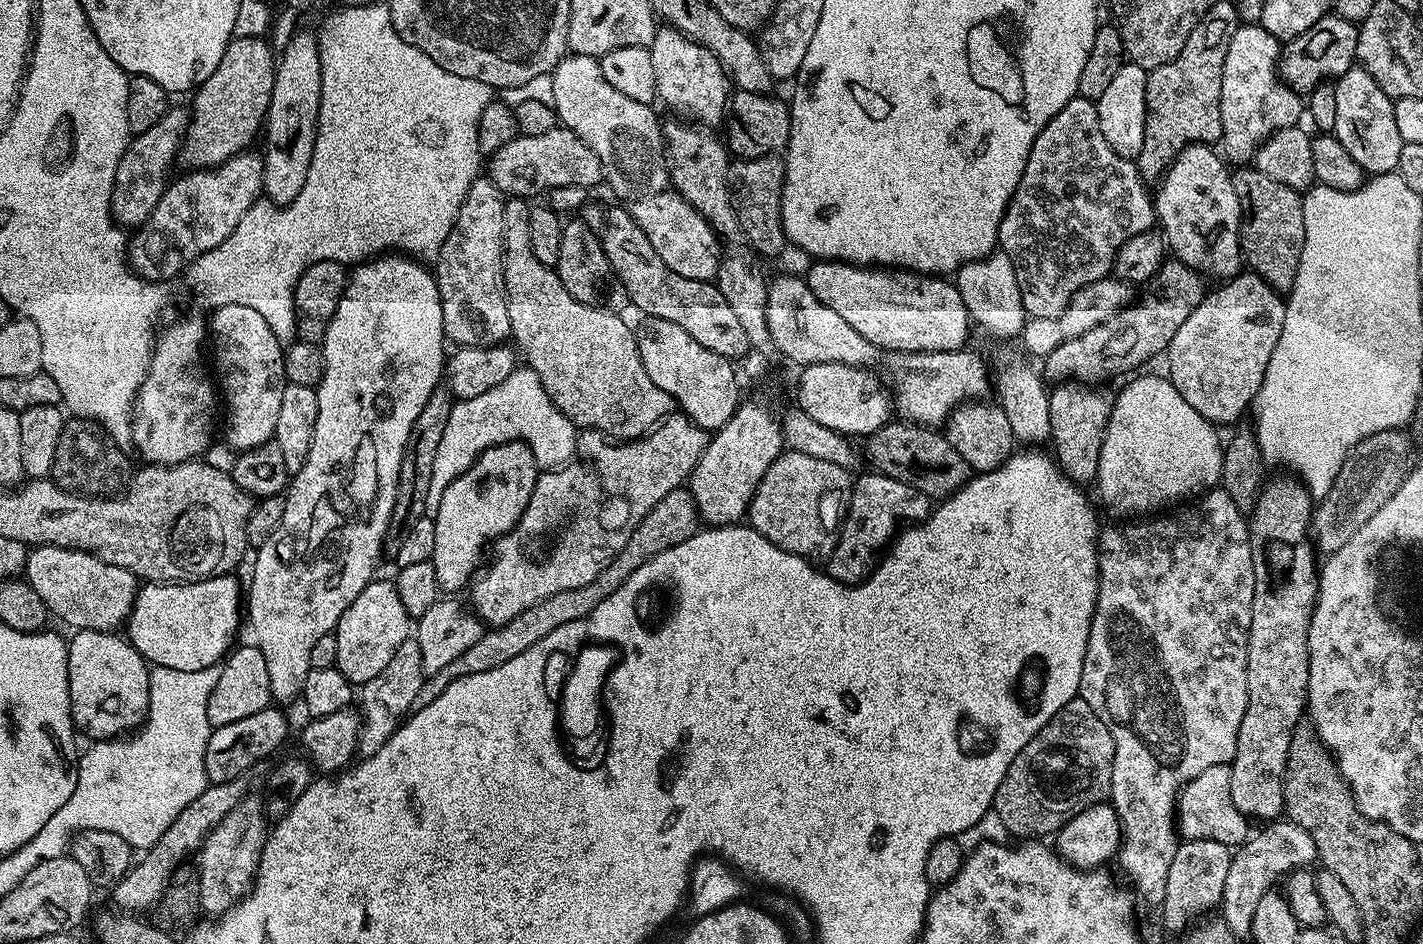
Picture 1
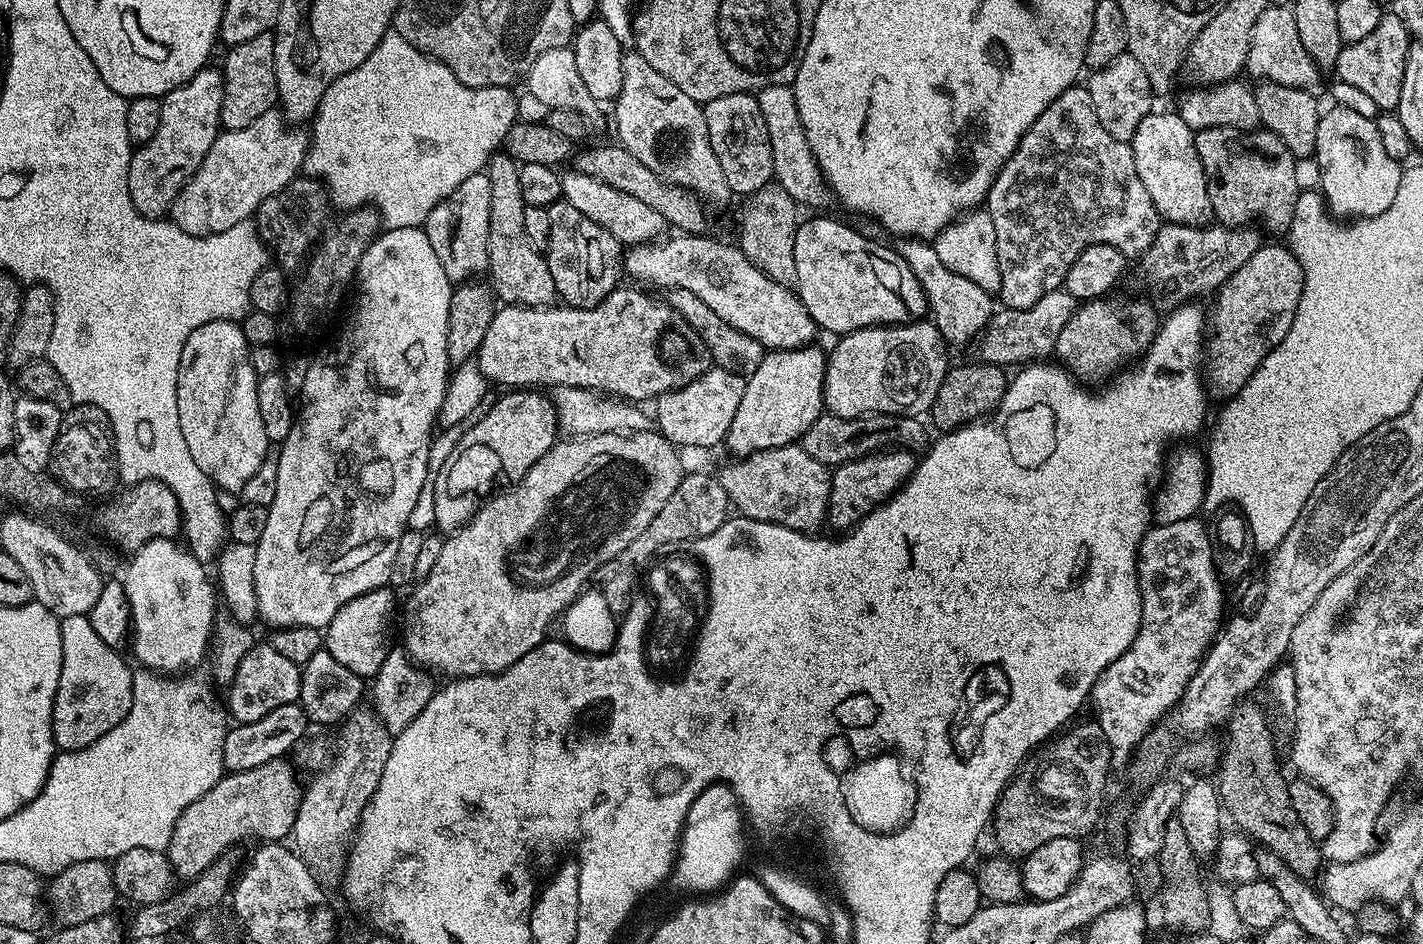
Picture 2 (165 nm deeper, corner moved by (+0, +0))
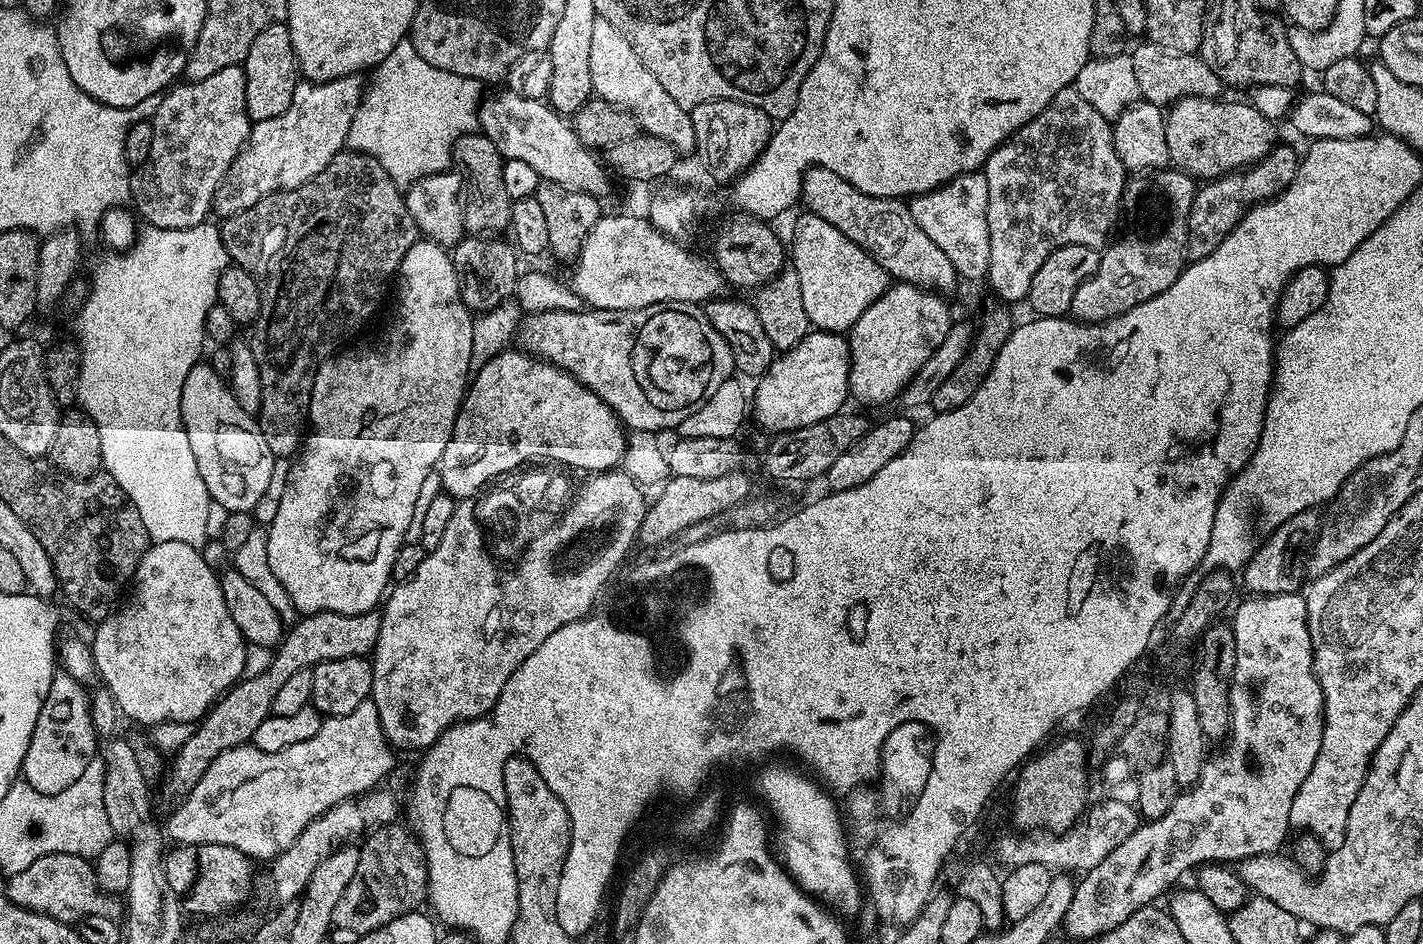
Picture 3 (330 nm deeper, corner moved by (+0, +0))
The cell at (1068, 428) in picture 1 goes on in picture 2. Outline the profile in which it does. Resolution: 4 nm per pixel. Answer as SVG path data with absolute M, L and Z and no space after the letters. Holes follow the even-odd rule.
M1109 294L1101 296L1099 300L1083 301L1076 311L1070 314L1070 322L1066 322L1066 326L1062 326L1062 334L1058 334L1055 359L1081 382L1092 382L1088 380L1104 382L1115 376L1127 365L1124 363L1127 362L1128 356L1133 356L1133 358L1143 356L1156 337L1157 330L1160 329L1162 316L1151 299L1145 298L1143 295L1141 295L1142 297L1116 295Z

